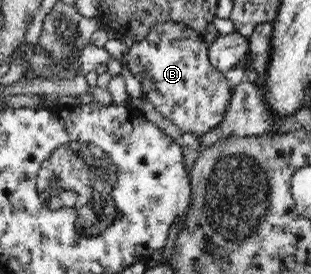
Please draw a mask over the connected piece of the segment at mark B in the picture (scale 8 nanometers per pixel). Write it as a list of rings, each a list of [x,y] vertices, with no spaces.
[[[157,22],[140,40],[128,46],[124,65],[142,83],[146,101],[183,133],[206,136],[221,125],[231,107],[233,90],[225,74],[210,60],[210,45],[184,22]]]

